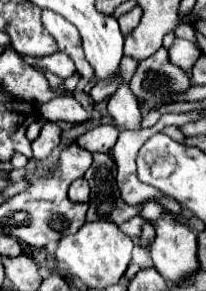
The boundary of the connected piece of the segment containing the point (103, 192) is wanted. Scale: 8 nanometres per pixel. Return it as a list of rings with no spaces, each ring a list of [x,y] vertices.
[[[109,153],[93,155],[93,165],[85,173],[85,179],[91,185],[91,199],[87,211],[89,221],[107,219],[121,225],[123,221],[129,221],[131,217],[139,215],[139,211],[143,209],[143,205],[127,205],[125,201],[121,201],[115,173],[117,167]]]

